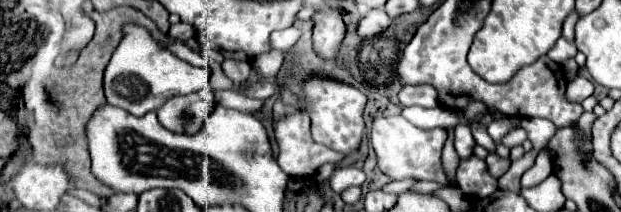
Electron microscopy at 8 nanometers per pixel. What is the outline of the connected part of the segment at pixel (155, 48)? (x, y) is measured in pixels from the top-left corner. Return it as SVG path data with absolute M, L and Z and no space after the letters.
M127 23L123 25L121 31L123 31L123 37L111 55L111 61L107 63L105 77L103 77L107 103L121 107L139 117L159 109L167 99L175 95L187 95L207 85L209 81L207 69L181 61L179 57L163 49L145 27Z

